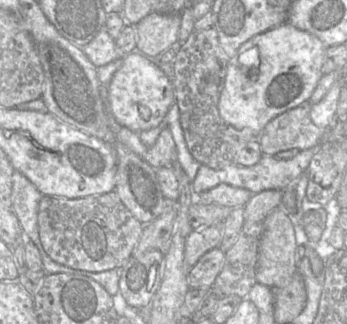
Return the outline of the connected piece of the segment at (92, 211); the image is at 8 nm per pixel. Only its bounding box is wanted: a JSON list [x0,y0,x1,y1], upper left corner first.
[39,191,143,272]

